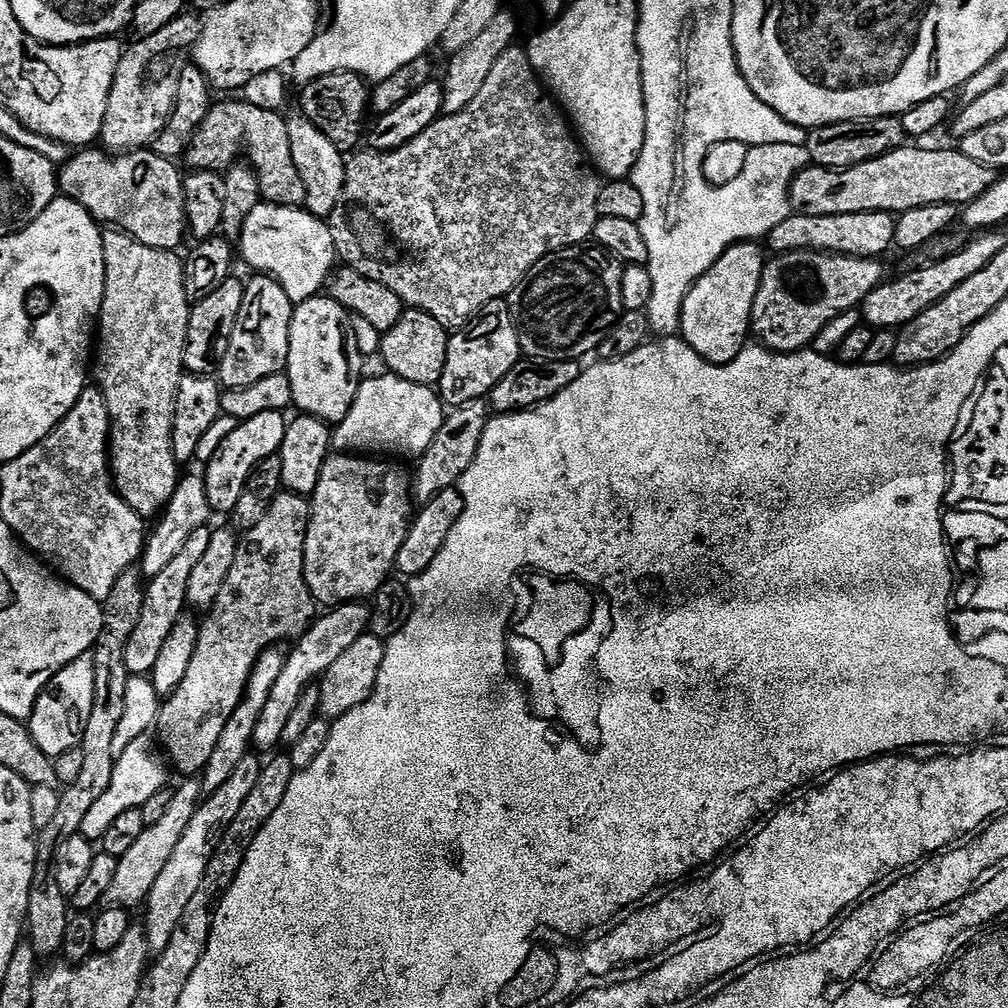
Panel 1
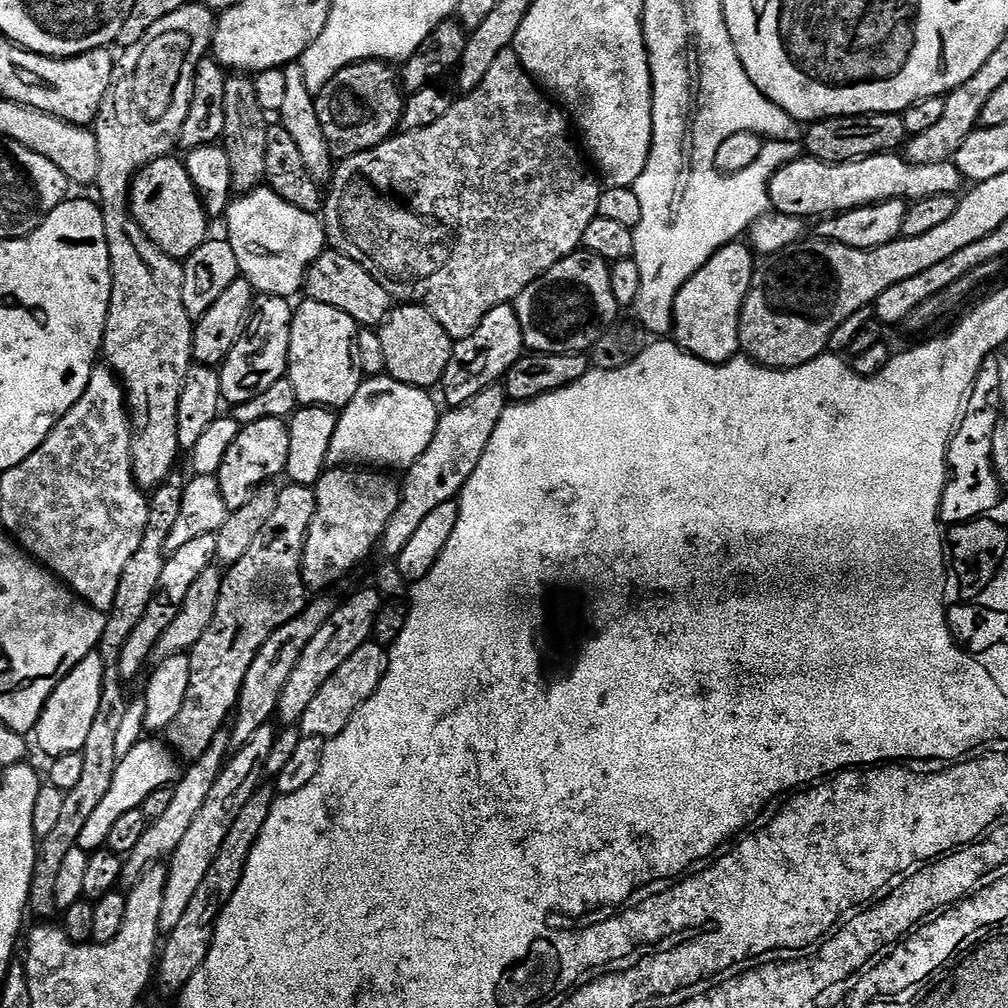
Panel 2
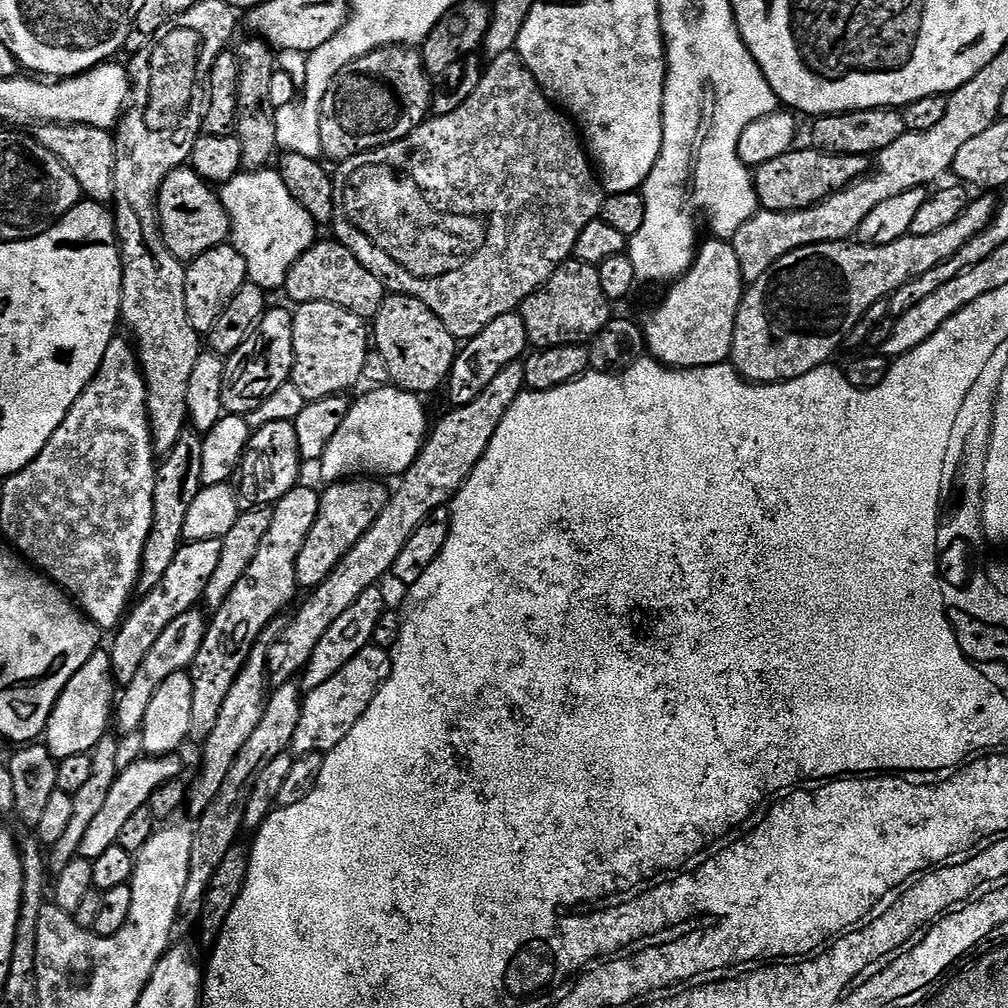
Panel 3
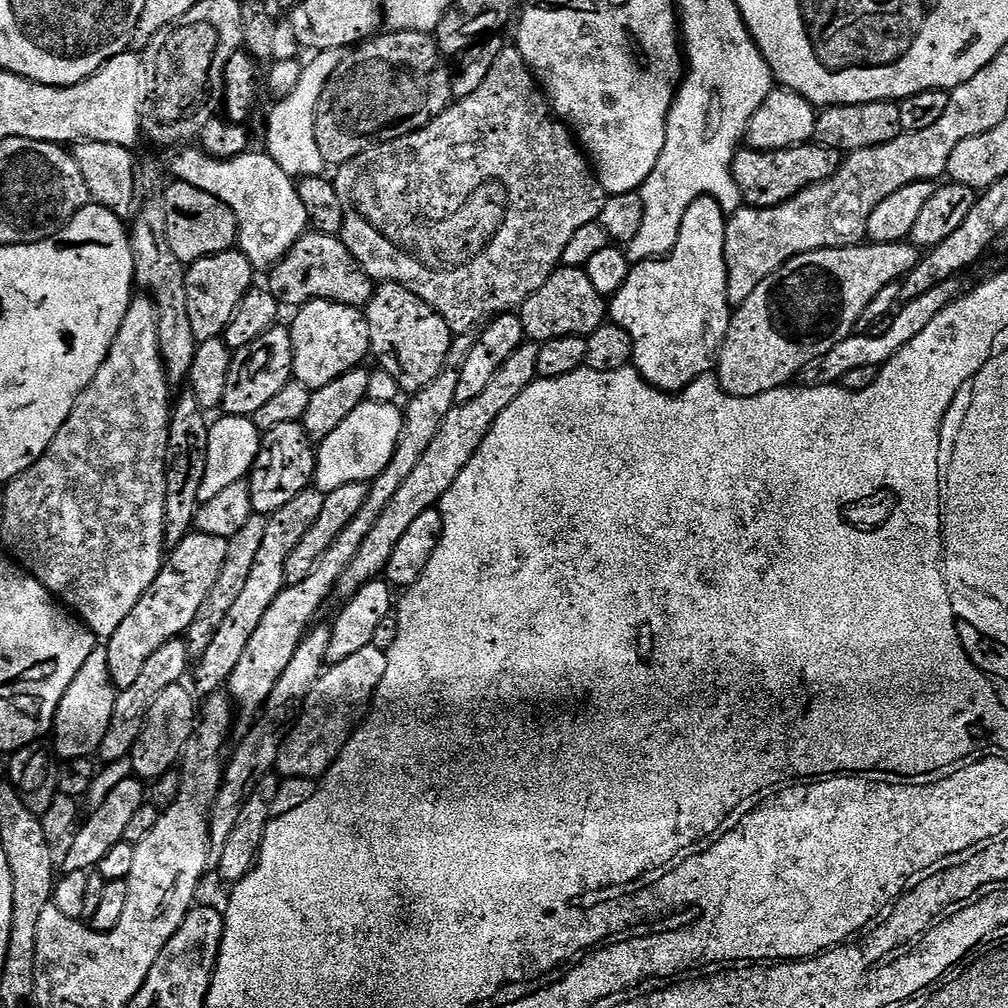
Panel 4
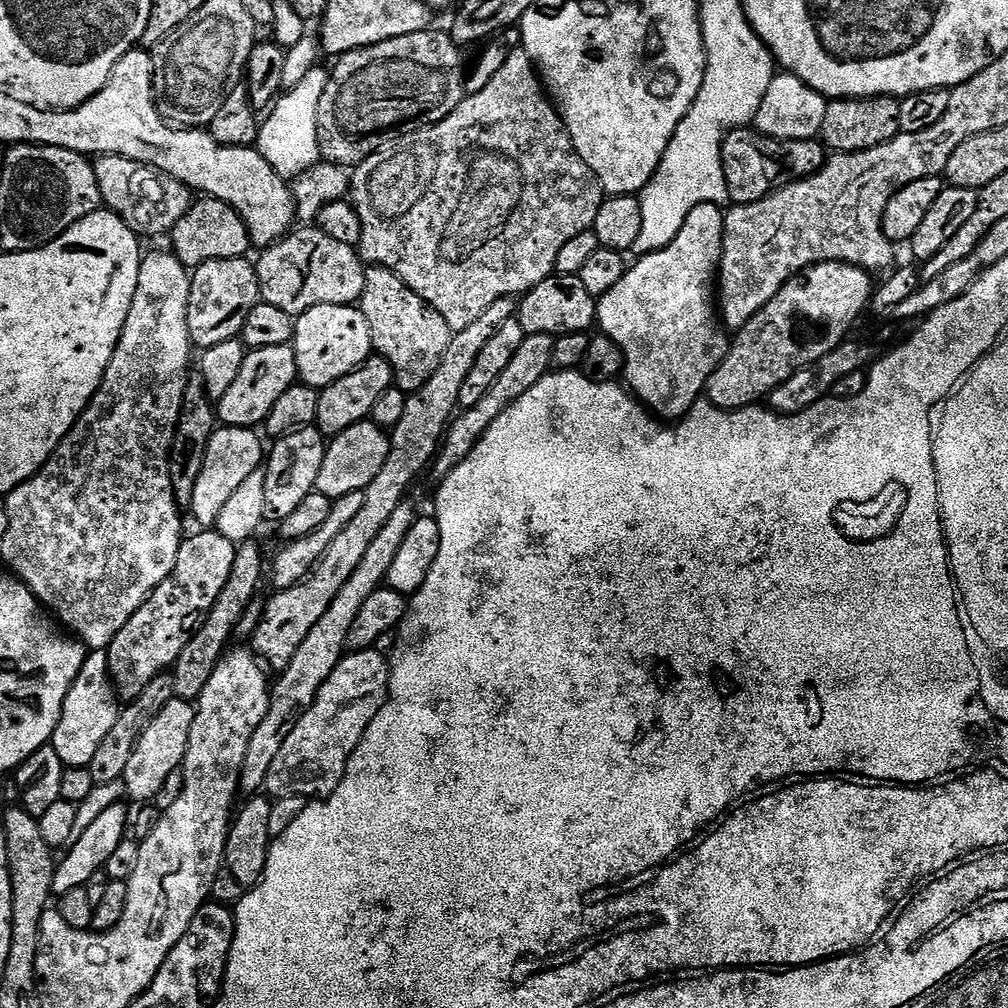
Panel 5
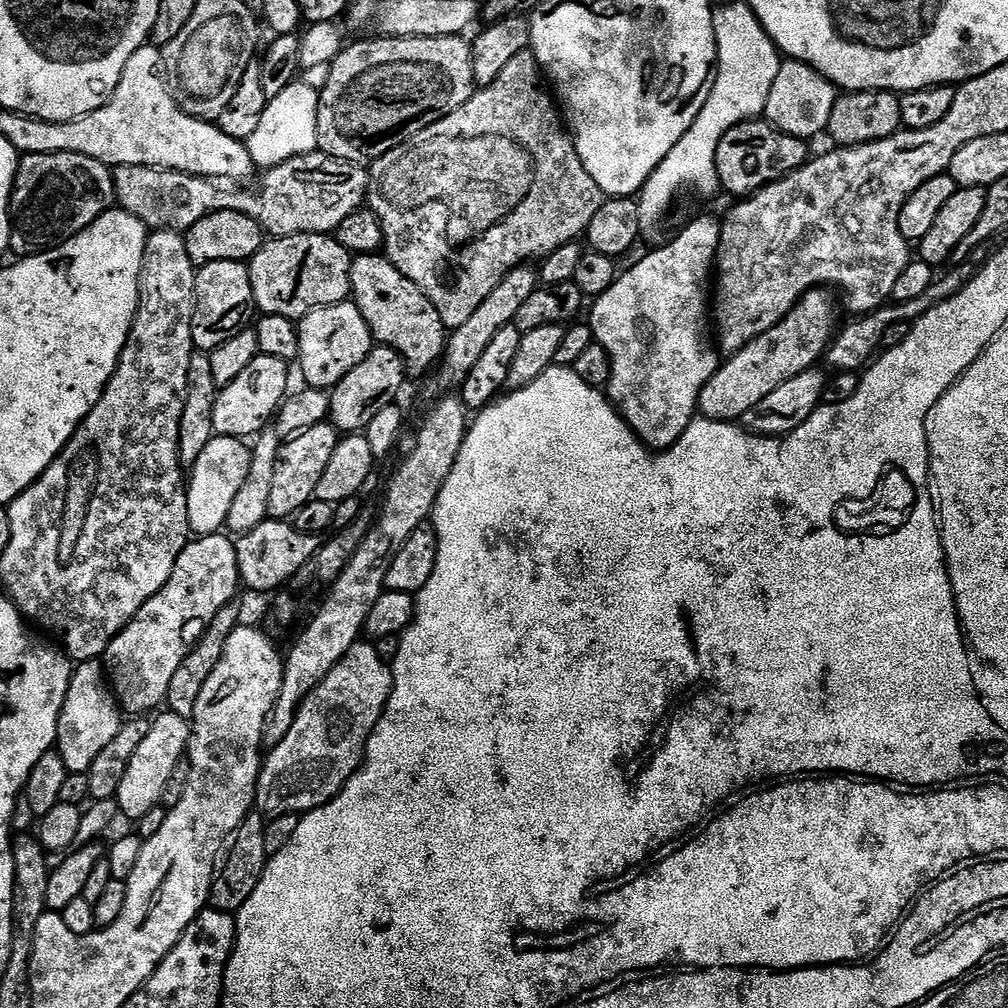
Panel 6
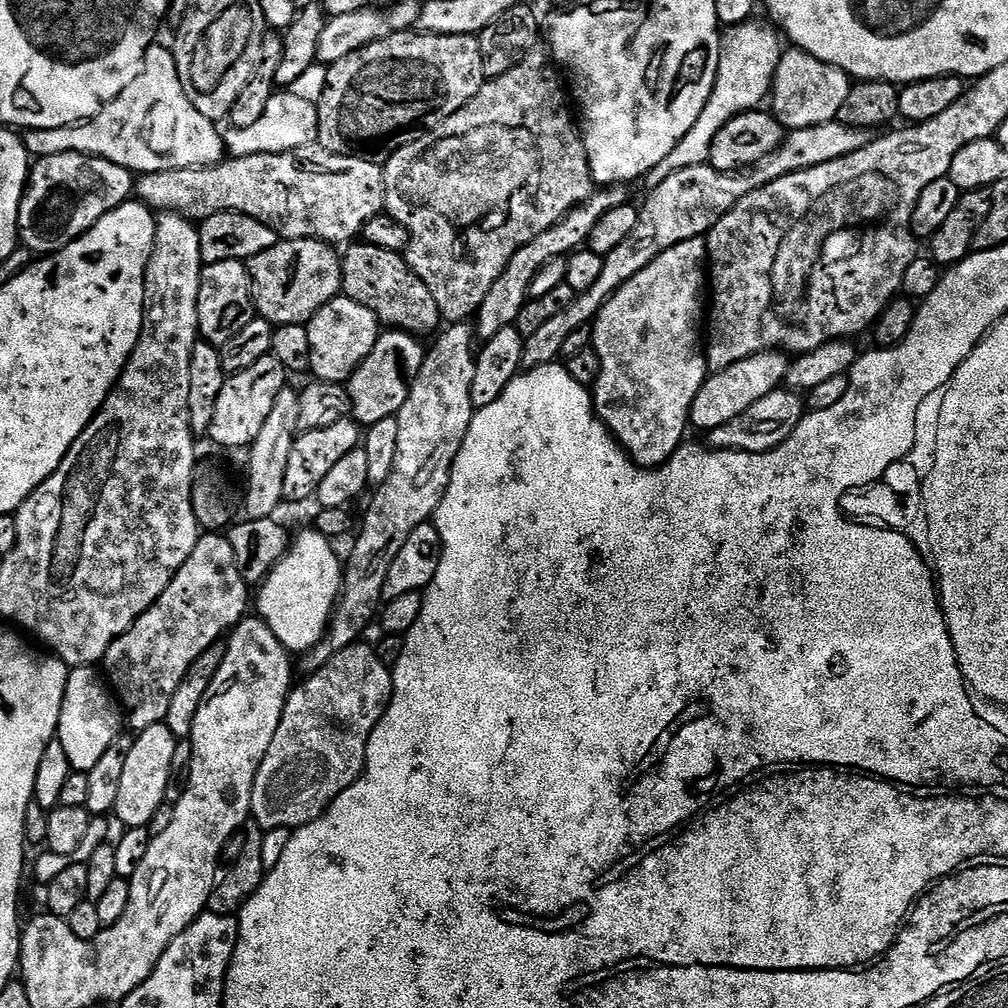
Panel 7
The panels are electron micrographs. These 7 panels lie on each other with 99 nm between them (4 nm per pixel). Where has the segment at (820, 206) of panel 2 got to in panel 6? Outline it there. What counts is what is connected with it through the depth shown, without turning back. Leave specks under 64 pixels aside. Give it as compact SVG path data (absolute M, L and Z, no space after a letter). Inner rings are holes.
M763 119L746 120L734 126L724 135L722 142L718 142L716 178L719 187L724 187L735 198L747 198L807 164L810 159L808 144L807 139L777 132Z

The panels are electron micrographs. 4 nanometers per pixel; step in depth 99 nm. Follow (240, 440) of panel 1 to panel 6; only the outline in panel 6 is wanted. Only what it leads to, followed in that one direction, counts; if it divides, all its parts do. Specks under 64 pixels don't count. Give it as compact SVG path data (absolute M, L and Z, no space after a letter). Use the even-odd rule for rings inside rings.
M331 422L310 426L310 430L299 432L291 440L281 443L280 453L274 462L274 482L270 485L270 506L268 515L274 520L288 520L295 517L302 506L306 506L315 497L318 482L322 482L322 473L326 471L334 450L339 446L342 436Z

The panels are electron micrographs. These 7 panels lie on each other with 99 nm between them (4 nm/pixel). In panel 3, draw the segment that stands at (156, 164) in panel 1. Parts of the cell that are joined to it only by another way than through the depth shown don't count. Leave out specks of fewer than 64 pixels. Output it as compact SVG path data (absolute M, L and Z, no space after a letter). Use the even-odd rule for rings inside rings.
M191 166L175 168L162 182L160 197L156 199L156 215L166 246L182 262L197 260L206 254L206 250L225 243L232 230L232 220L213 185L201 178Z

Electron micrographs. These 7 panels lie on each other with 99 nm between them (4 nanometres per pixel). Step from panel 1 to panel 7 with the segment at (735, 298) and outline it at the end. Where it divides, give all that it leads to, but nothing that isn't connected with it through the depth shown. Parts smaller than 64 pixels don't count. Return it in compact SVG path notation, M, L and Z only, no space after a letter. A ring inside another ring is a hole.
M702 236L666 250L654 258L646 270L634 274L630 282L623 284L605 302L591 325L591 347L595 348L600 363L600 373L590 389L592 407L616 443L641 468L660 467L685 443L684 431L690 428L688 411L710 375L706 348L702 343L702 321L706 312L703 307L700 309L700 287L706 284L702 269L707 258L708 246Z

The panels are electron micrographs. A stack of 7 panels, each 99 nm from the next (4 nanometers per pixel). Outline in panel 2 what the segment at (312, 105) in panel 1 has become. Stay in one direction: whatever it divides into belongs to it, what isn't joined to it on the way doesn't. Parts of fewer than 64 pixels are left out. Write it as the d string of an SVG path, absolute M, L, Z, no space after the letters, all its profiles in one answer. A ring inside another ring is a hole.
M360 60L346 66L316 96L318 122L326 134L328 149L337 161L370 150L397 135L404 116L406 93L401 77L391 63L382 60Z

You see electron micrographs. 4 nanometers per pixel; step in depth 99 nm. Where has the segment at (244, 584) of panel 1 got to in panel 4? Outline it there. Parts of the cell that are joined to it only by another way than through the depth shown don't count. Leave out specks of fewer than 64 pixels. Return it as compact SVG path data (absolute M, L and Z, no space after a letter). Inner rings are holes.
M310 486L306 490L302 490L302 494L298 494L298 498L286 502L286 506L282 506L282 510L267 517L266 538L262 538L262 547L258 550L258 559L254 562L253 569L250 570L250 579L246 582L241 596L238 597L238 602L234 602L233 609L226 616L226 622L222 622L218 634L214 634L214 642L210 642L210 646L206 648L206 654L198 658L197 664L200 665L197 668L195 665L194 676L196 672L197 688L195 691L201 697L207 698L219 693L227 685L230 674L234 674L234 666L238 666L238 662L242 659L242 650L246 650L246 642L250 642L250 637L254 635L258 622L262 622L262 618L266 615L266 610L270 610L270 604L274 602L274 598L278 598L278 594L286 587L286 564L290 554L294 554L294 546L298 546L298 542L302 542L302 538L306 538L306 530L310 530L310 526L314 526L314 522L318 522L318 518L322 514L324 497L325 493L321 492L319 488Z

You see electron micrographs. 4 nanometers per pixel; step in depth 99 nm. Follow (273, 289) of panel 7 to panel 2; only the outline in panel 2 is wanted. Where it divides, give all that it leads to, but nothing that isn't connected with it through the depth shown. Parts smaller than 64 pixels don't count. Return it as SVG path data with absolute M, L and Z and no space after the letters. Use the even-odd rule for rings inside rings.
M325 250L308 267L308 274L304 277L302 292L307 299L322 302L322 306L334 306L334 310L342 310L342 314L350 314L350 318L354 318L354 322L360 325L361 328L371 328L373 330L379 329L394 307L394 297L384 289L382 282L378 282L378 278L374 278L374 274L370 274L370 270L358 266L358 262L354 262L354 258L335 250Z

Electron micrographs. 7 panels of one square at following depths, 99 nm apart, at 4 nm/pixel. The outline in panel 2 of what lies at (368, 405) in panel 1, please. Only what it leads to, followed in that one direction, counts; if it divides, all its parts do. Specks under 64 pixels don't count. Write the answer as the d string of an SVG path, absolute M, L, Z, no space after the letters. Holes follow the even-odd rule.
M387 374L365 379L364 383L358 386L358 394L354 394L354 398L350 398L350 402L339 413L334 438L330 438L329 465L333 468L359 466L364 470L407 470L411 464L418 462L418 458L422 458L440 421L442 412L441 409L436 409L432 395L431 391L406 386L406 382L398 382Z

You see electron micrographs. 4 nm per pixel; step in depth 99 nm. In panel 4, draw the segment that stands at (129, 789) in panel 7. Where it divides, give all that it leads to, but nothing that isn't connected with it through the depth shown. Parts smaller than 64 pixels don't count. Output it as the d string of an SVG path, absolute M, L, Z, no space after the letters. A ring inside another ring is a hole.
M183 683L168 686L158 694L158 702L150 706L148 720L144 723L144 732L130 757L133 773L144 782L155 782L177 767L184 755L184 748L190 742L198 719L198 700L191 691L184 689Z

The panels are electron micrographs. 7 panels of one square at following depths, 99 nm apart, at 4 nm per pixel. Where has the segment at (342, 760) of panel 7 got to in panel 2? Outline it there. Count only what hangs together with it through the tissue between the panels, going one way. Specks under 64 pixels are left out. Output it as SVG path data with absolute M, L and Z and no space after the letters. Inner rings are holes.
M375 642L358 646L358 650L354 650L354 654L350 654L350 658L346 658L346 662L342 662L342 666L338 666L330 678L326 678L326 686L318 690L314 702L310 702L306 714L302 714L298 725L301 733L304 736L317 736L324 741L342 734L342 730L350 726L350 718L354 718L354 714L358 714L360 707L378 690L388 669L388 654L389 649L385 645Z

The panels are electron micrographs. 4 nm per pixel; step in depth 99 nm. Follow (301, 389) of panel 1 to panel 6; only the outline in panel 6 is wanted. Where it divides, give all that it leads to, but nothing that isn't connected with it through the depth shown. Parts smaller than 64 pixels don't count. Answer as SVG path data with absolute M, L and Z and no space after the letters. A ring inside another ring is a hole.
M345 302L326 306L306 314L298 324L300 330L300 358L298 367L304 375L303 383L309 388L331 390L335 388L358 362L362 362L372 352L374 341L372 332L366 326L366 318L356 308L355 303Z

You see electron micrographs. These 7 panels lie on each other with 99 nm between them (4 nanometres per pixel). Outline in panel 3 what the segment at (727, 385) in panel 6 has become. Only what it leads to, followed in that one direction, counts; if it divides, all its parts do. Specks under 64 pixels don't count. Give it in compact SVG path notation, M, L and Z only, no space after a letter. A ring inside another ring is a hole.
M991 195L977 196L956 221L934 234L909 234L889 244L835 240L802 246L778 258L762 278L747 285L740 300L730 357L736 373L749 384L781 384L829 363L874 302L887 300L898 286L906 286L906 282L922 278L926 270L934 270L938 262L954 258L970 238L986 230L998 204L988 197Z

